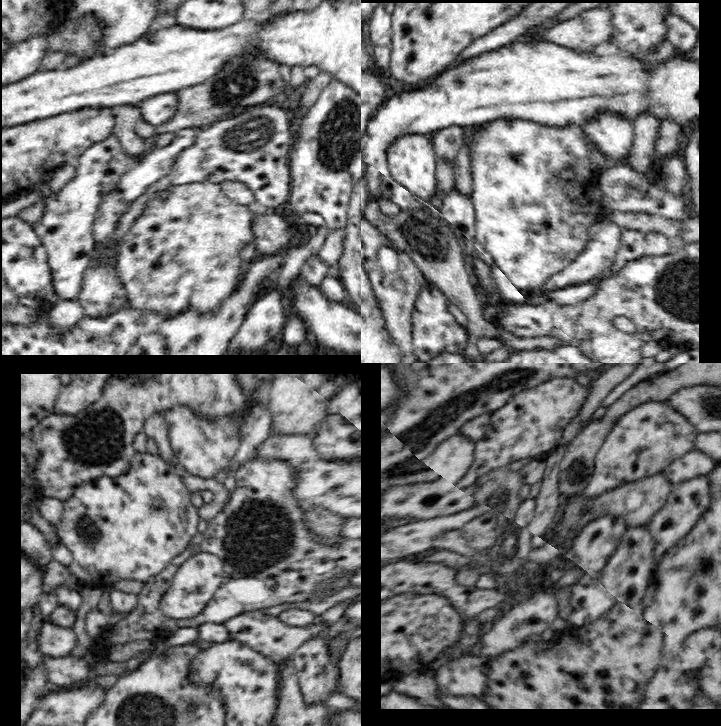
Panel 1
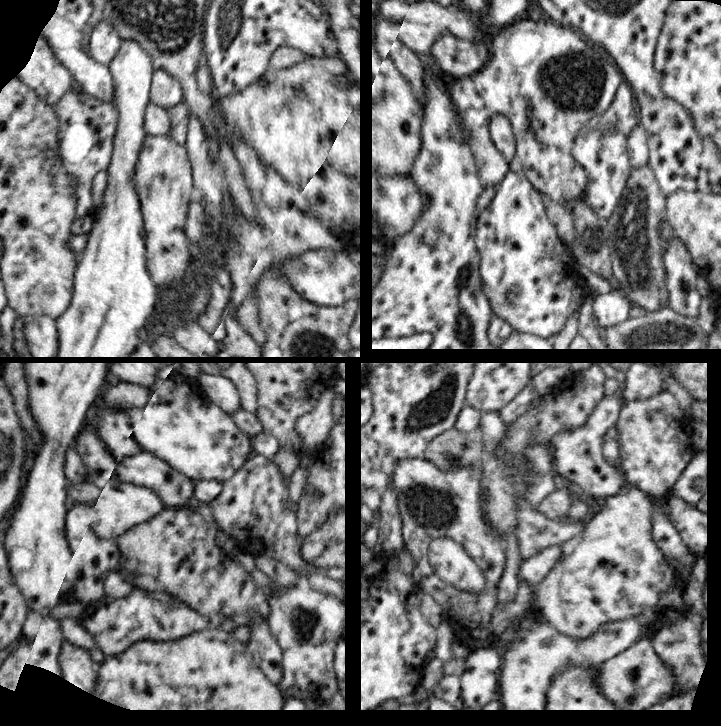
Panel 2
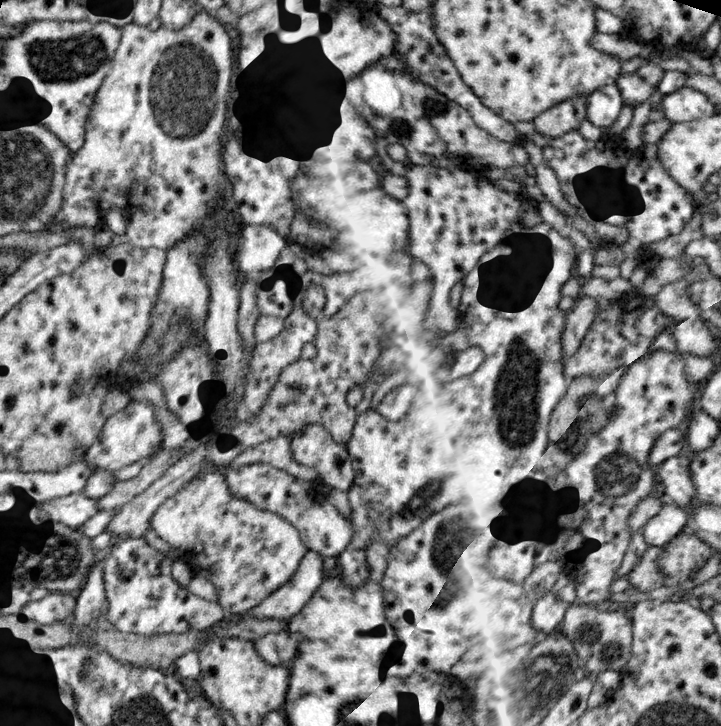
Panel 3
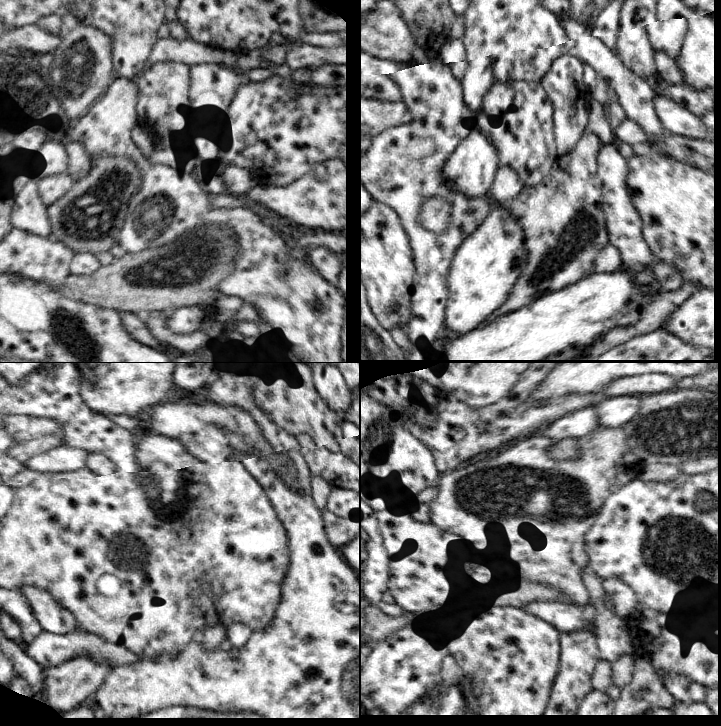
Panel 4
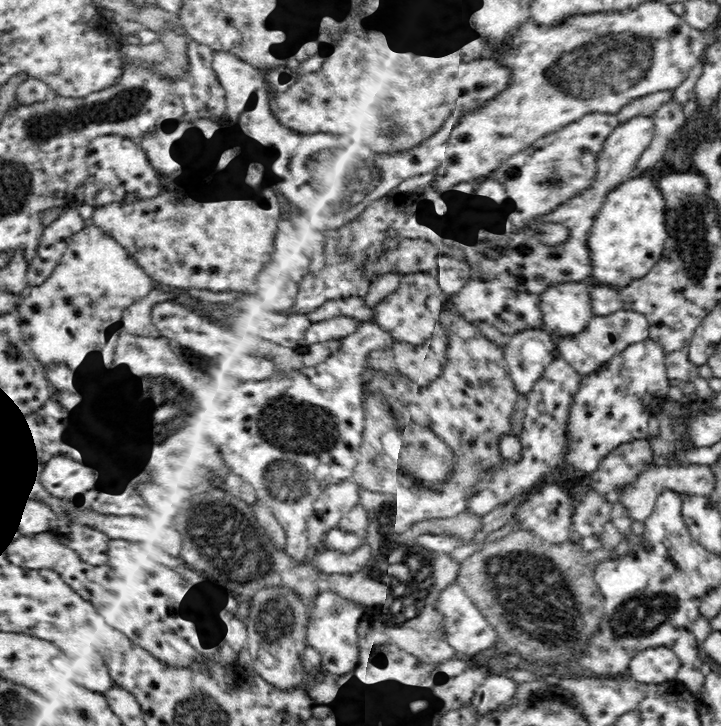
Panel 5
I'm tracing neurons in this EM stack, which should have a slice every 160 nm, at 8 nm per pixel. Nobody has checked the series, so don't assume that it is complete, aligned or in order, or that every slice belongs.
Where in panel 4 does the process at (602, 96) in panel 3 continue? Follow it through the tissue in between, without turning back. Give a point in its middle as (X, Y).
(673, 116)

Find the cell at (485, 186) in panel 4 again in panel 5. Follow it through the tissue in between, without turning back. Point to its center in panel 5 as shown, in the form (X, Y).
(565, 306)

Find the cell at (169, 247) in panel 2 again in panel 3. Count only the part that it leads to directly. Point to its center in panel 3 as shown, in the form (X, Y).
(126, 438)

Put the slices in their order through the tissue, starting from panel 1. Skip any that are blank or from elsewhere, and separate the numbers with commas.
1, 2, 3, 4, 5

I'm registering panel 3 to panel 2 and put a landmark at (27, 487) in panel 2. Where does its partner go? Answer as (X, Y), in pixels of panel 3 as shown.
(222, 83)

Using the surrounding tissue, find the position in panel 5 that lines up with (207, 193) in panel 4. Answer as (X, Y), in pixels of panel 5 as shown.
(492, 646)

